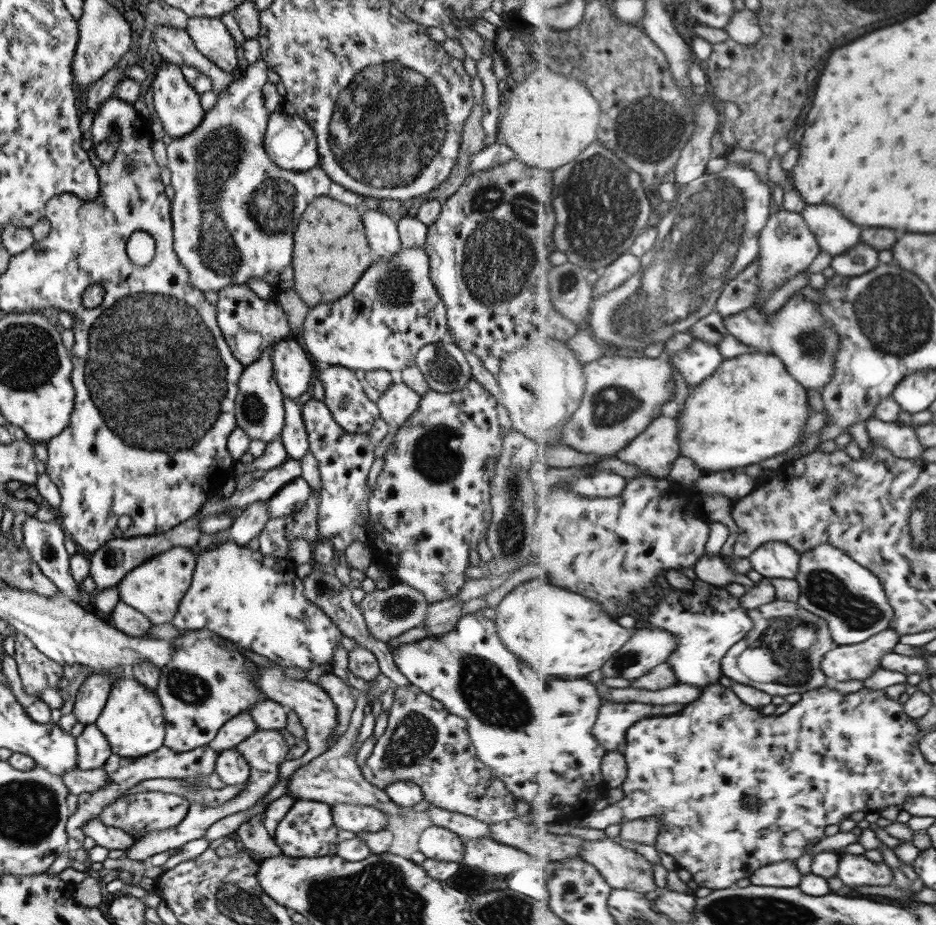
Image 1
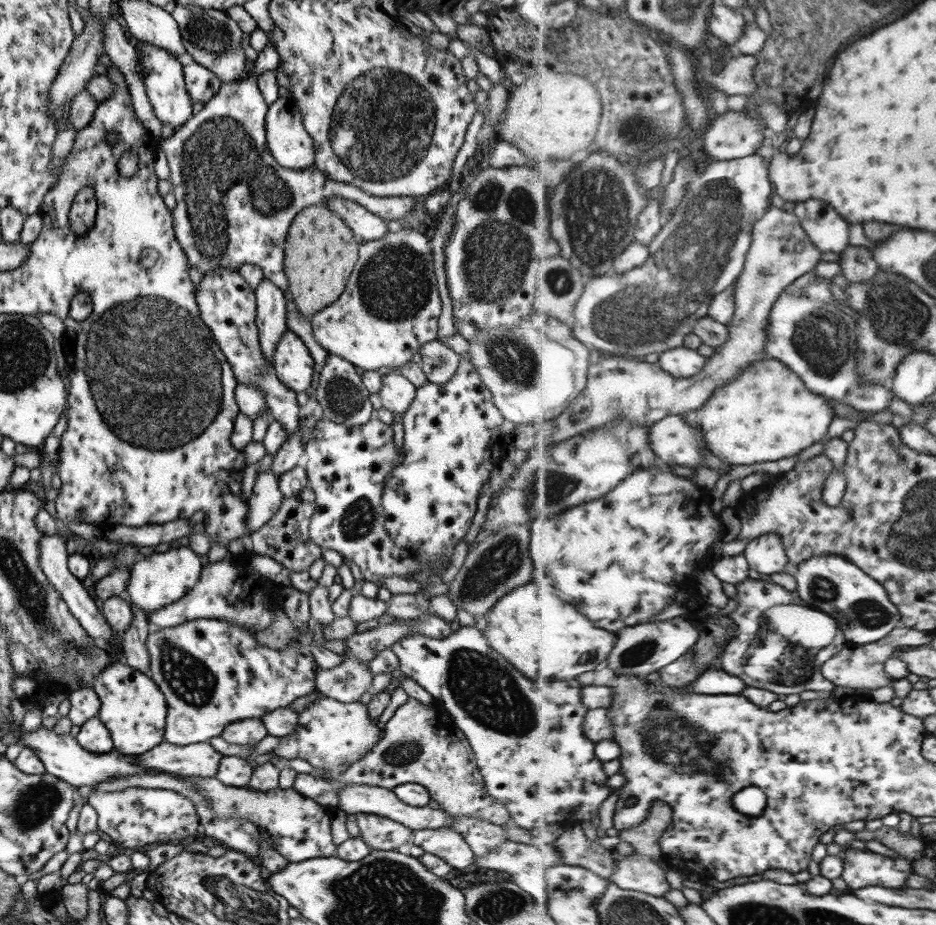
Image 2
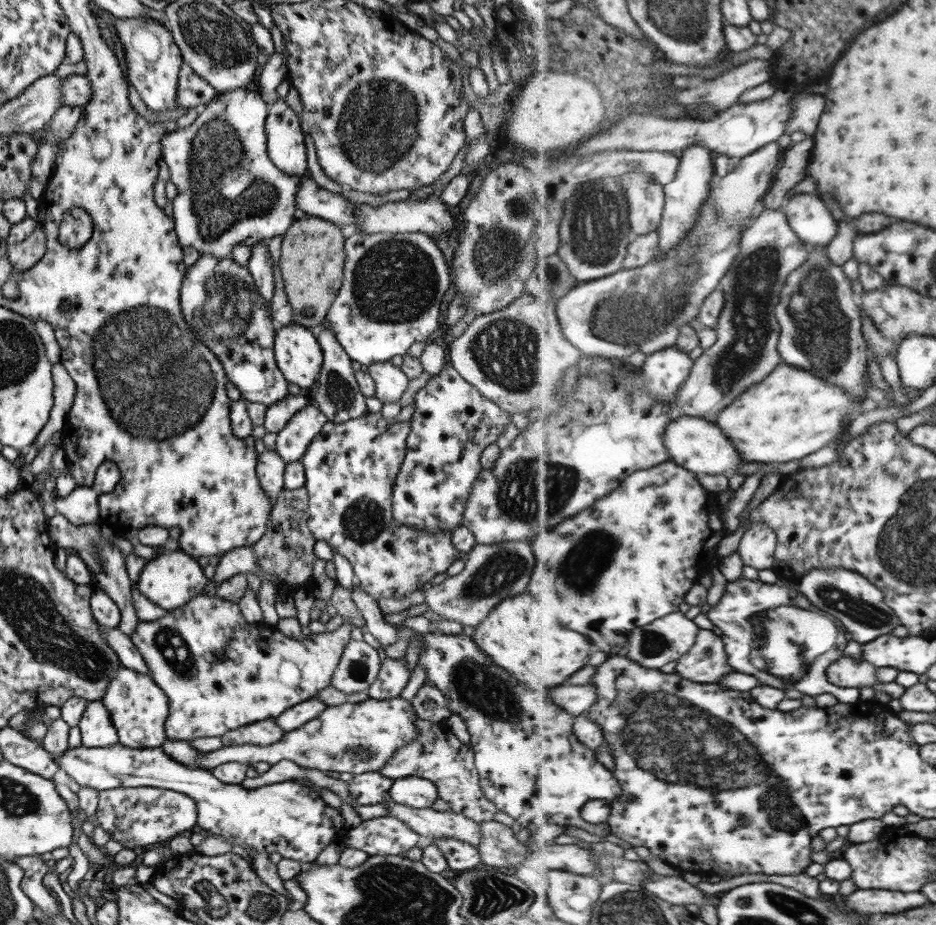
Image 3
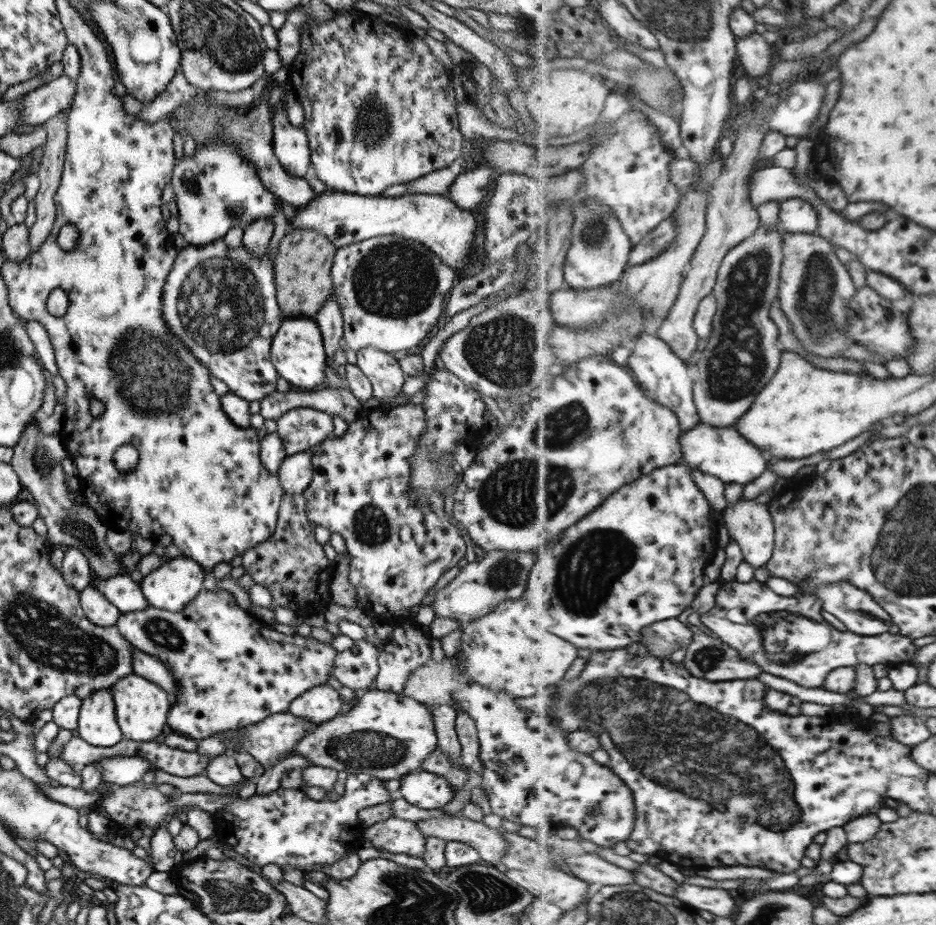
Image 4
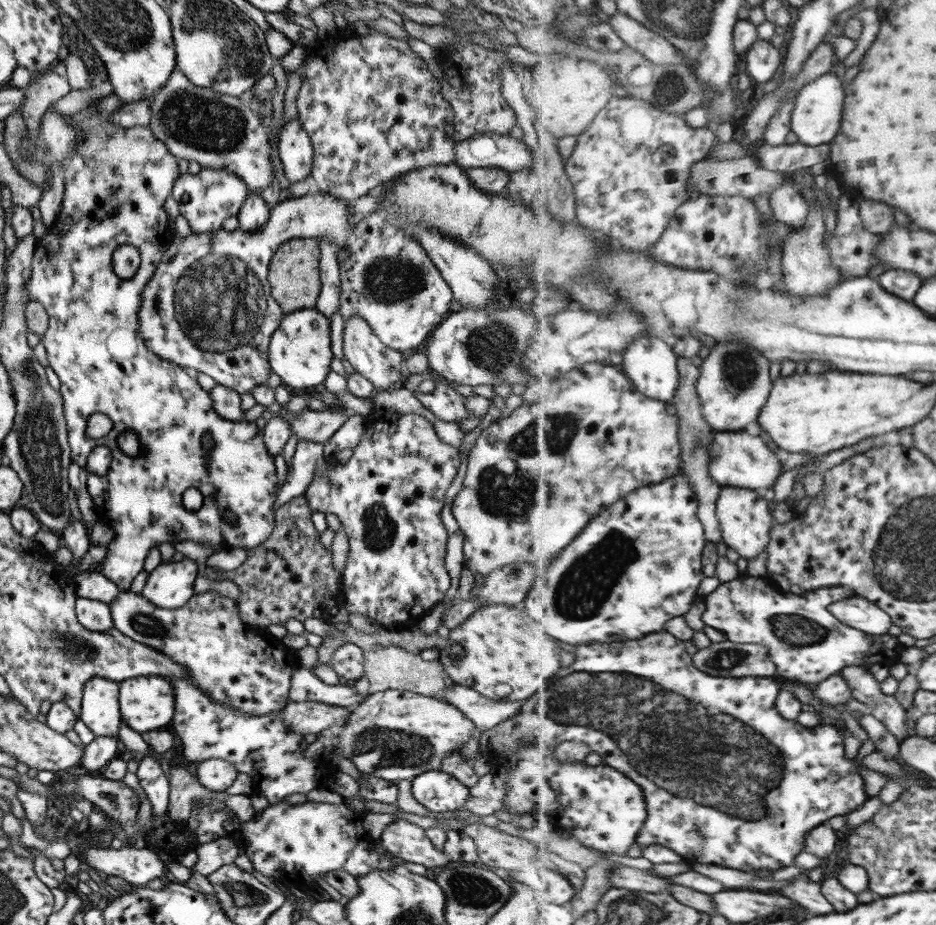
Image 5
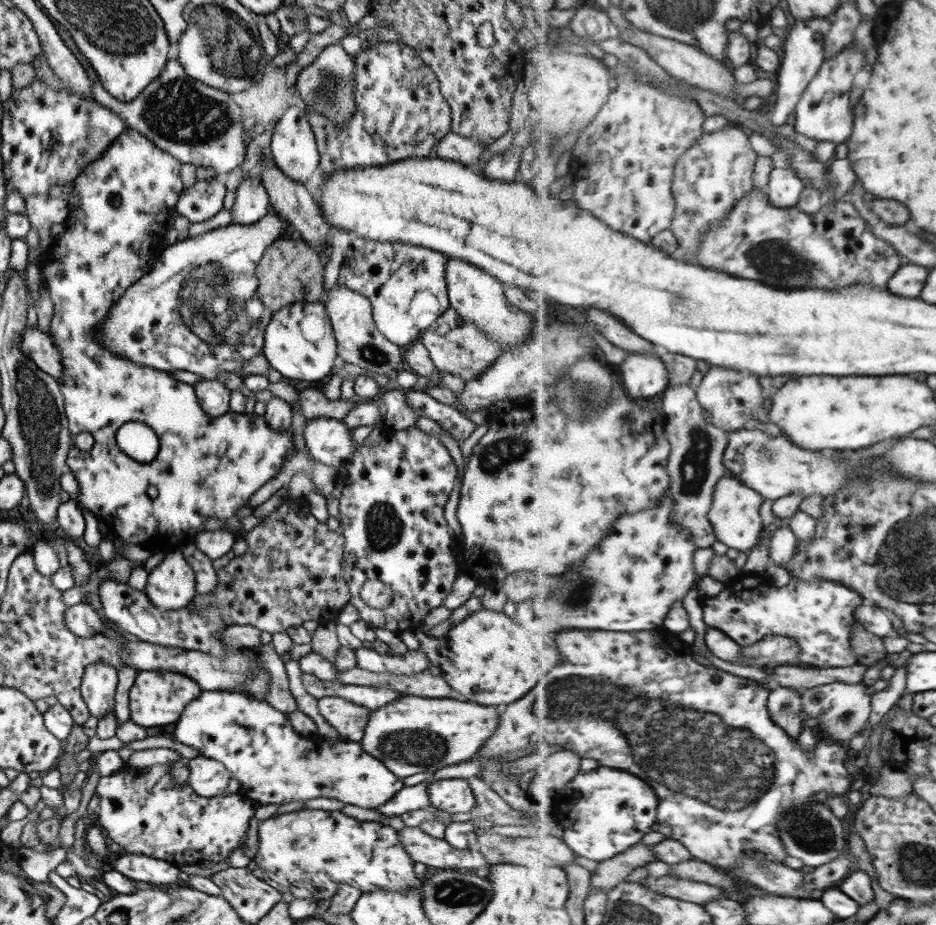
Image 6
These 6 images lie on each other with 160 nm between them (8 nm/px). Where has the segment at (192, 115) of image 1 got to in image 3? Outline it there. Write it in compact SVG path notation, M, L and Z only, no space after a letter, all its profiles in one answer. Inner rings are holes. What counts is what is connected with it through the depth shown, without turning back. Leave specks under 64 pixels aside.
M115 17L113 28L119 38L125 62L124 77L135 88L141 102L153 113L179 107L177 100L178 70L182 65L182 56L172 34L166 26L149 17L120 19Z

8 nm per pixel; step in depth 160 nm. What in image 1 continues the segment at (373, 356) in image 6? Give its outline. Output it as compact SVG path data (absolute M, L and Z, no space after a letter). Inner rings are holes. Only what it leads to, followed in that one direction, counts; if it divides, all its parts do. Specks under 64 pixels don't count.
M403 382L391 383L379 396L375 405L379 411L379 418L384 420L389 428L401 428L406 420L416 411L420 396Z

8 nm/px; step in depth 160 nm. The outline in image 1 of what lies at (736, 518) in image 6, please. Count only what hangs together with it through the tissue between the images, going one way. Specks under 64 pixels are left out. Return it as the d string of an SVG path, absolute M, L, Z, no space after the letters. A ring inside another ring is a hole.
M771 541L759 546L748 559L754 570L763 578L797 580L802 555L790 544Z

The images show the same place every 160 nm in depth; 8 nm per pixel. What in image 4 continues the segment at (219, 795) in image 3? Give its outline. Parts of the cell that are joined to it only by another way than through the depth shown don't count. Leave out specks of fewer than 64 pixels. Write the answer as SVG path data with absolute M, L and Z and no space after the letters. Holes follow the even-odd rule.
M105 756L96 763L102 784L115 784L118 787L141 782L145 773L152 772L155 776L157 771L156 766L143 756ZM357 773L347 775L341 797L335 802L328 800L316 802L309 800L302 789L281 789L261 795L253 794L247 799L234 797L233 801L225 802L217 813L213 813L213 820L218 837L226 836L225 842L234 851L246 857L247 861L258 871L265 864L275 864L277 868L292 866L304 871L311 871L315 864L326 864L326 868L339 861L349 853L357 853L361 848L362 833L365 828L359 824L357 812L365 807L374 806L391 800L389 792L384 788L381 778Z

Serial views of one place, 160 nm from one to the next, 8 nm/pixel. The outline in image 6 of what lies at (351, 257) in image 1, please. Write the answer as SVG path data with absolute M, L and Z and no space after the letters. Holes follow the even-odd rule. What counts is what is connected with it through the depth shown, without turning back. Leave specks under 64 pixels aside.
M301 238L275 239L264 248L254 268L257 279L257 296L261 305L269 311L277 311L299 302L319 303L323 298L323 267L318 254Z

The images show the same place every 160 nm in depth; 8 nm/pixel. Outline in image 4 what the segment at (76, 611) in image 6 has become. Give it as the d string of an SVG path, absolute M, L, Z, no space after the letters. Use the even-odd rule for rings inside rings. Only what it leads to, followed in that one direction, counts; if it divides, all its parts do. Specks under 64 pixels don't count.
M91 586L78 591L78 601L85 618L95 626L112 628L121 614L116 606Z

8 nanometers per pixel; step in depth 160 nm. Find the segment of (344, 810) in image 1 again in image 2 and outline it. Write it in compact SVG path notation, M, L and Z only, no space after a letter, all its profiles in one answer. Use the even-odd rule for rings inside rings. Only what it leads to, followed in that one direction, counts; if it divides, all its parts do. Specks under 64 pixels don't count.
M373 814L353 815L363 843L371 850L391 850L407 843L412 830L397 822Z

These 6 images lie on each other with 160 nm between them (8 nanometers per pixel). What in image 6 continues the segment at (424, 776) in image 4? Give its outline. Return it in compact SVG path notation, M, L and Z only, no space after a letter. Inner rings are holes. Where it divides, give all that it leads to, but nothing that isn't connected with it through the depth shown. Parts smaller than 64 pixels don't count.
M441 778L439 781L427 779L425 794L427 794L430 809L438 809L449 813L450 816L471 812L475 806L475 800L466 779Z

